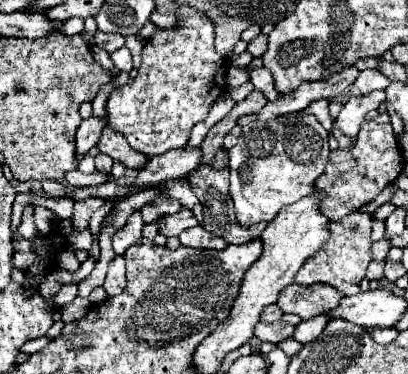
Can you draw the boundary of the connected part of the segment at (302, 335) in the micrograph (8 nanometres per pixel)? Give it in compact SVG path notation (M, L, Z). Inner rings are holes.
M320 314L316 318L310 318L310 320L302 320L298 326L296 326L296 332L294 332L294 338L300 342L300 344L306 344L310 340L316 340L322 330L324 330L324 324L328 322L330 318Z

